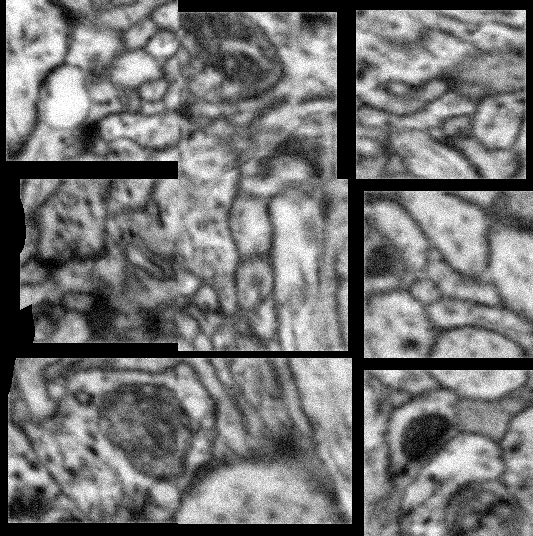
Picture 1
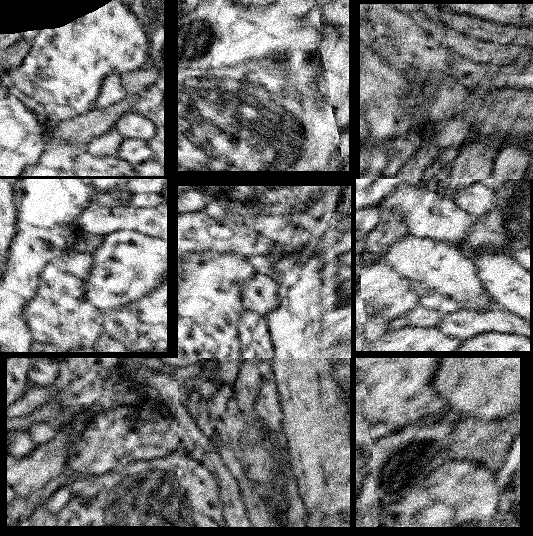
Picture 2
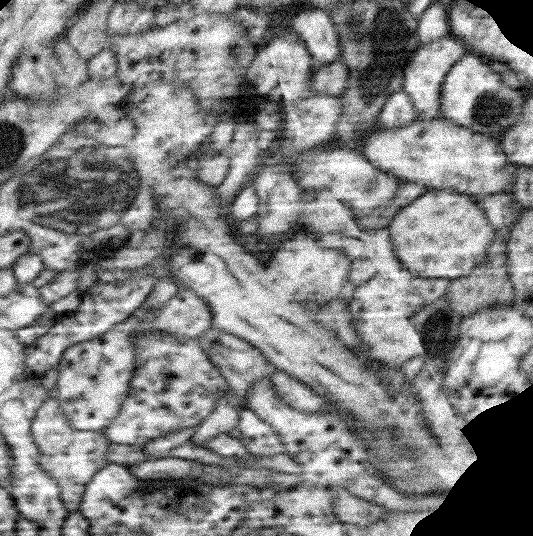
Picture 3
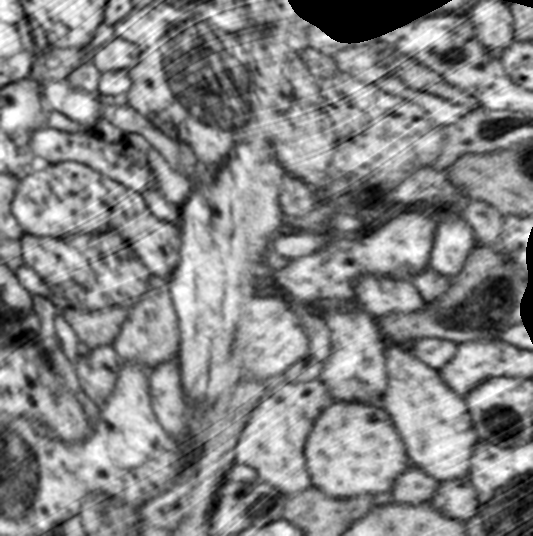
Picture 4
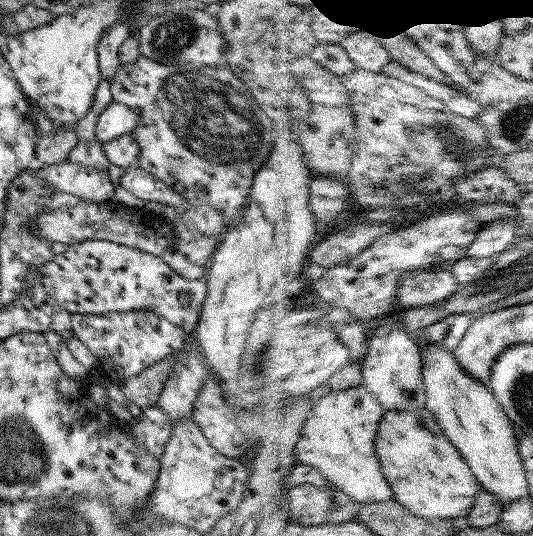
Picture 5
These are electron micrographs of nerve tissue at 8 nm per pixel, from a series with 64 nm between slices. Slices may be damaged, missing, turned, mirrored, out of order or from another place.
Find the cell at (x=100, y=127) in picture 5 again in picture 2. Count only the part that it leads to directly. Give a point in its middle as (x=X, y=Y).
(x=133, y=125)

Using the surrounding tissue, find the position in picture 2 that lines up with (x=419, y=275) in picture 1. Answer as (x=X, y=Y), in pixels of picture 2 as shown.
(x=415, y=307)

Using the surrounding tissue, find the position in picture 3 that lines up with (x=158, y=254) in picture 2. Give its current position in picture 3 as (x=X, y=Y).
(x=105, y=352)

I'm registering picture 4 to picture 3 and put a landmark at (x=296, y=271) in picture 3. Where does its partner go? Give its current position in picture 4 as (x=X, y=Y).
(x=273, y=322)

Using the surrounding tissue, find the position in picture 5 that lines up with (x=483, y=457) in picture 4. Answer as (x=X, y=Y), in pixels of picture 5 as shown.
(x=530, y=456)

